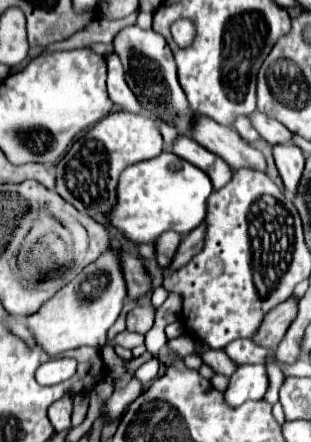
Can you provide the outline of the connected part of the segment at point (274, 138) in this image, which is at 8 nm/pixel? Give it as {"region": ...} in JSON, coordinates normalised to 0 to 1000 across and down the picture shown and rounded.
{"region":[[[814,253],[801,267],[807,267],[814,285],[833,294],[839,312],[852,312],[865,326],[884,330],[884,326],[929,326],[936,321],[942,303],[904,276],[884,276],[839,253]]]}

